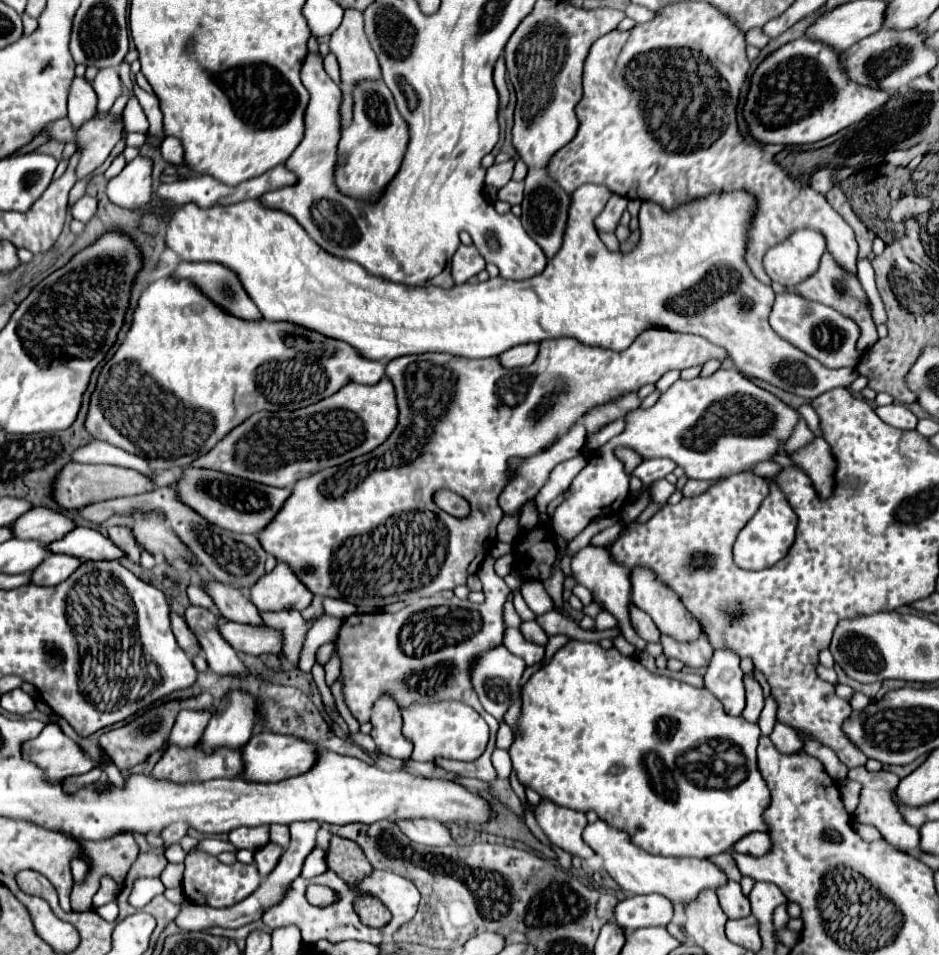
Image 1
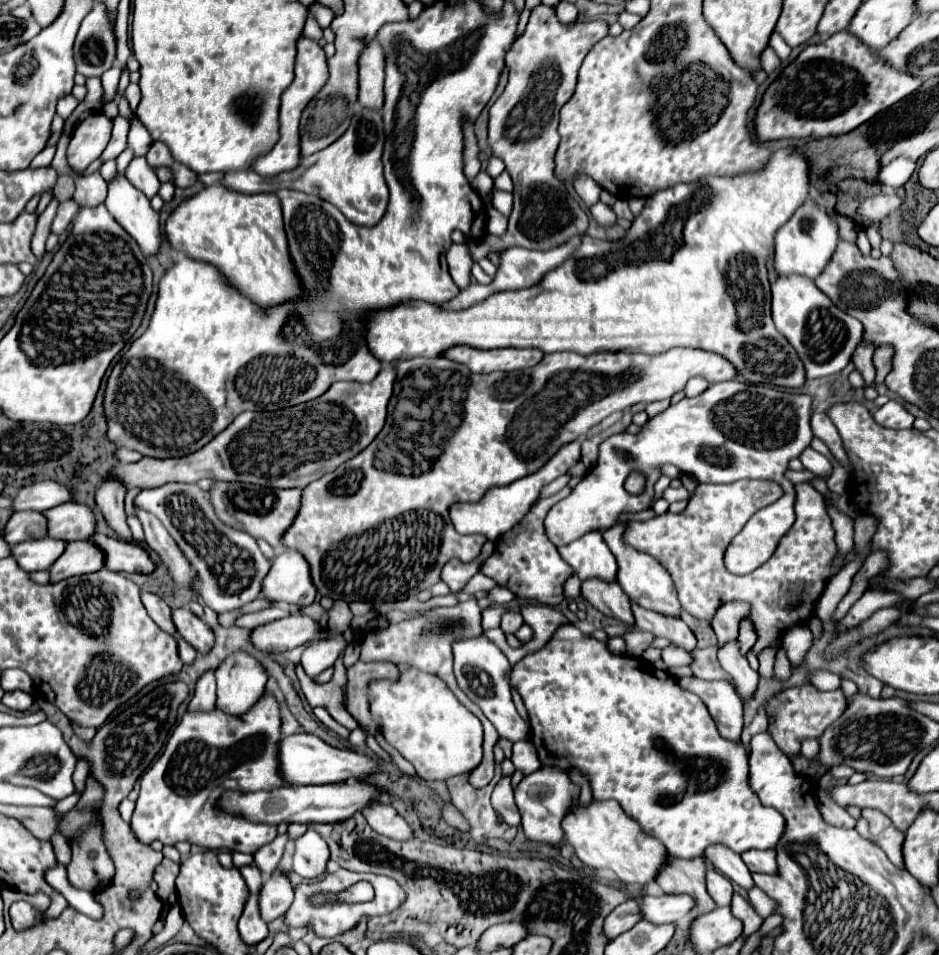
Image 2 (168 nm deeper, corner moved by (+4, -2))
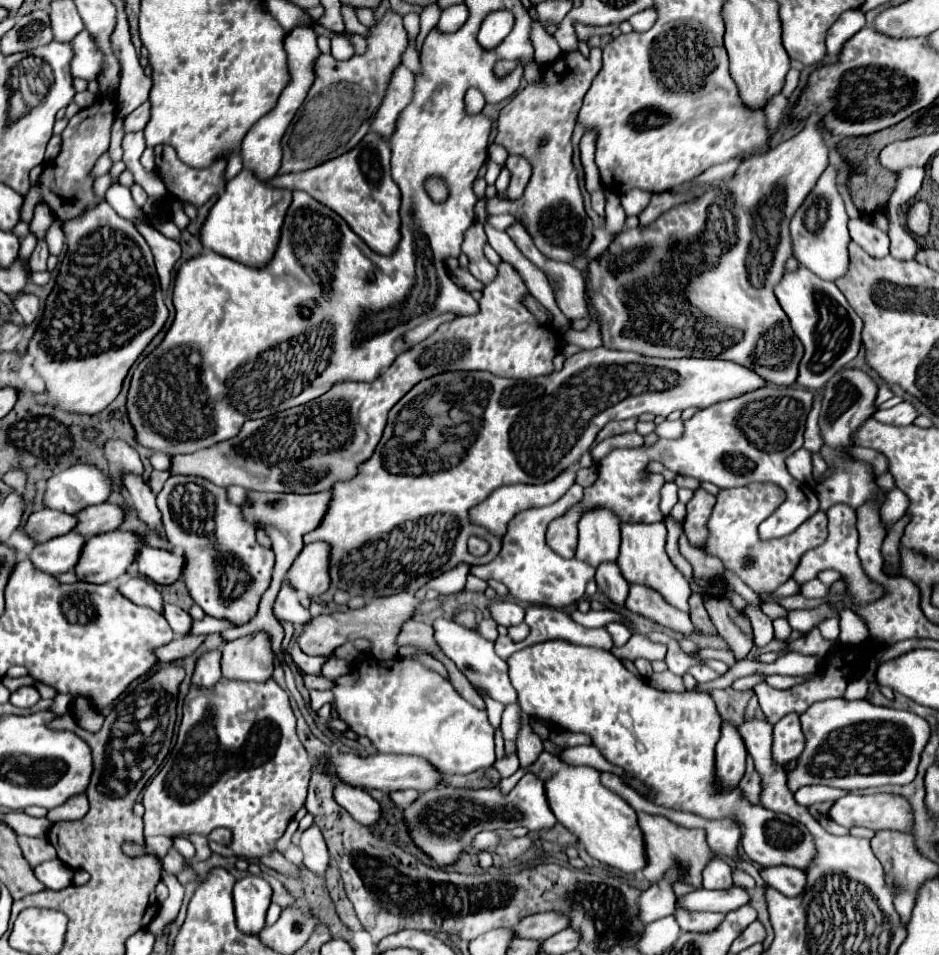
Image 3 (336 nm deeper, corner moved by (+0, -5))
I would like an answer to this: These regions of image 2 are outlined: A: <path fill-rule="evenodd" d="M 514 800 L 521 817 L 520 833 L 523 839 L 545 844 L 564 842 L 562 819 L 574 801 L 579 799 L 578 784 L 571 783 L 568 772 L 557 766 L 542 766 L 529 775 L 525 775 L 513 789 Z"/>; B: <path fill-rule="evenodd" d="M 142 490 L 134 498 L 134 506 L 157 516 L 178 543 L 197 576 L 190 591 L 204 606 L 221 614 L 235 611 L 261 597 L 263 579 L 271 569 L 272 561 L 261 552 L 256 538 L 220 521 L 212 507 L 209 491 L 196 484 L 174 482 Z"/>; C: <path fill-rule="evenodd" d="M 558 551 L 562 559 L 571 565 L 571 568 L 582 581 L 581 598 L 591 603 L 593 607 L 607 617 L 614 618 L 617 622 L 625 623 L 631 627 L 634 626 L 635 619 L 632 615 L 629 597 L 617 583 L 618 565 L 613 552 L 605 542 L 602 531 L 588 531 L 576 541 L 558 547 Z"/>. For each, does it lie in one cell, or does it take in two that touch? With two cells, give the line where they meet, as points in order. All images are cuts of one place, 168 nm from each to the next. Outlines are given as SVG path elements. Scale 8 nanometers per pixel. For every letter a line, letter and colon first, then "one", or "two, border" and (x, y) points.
A: one
B: one
C: two, border (616, 580), (604, 581), (601, 578), (590, 577), (582, 582)

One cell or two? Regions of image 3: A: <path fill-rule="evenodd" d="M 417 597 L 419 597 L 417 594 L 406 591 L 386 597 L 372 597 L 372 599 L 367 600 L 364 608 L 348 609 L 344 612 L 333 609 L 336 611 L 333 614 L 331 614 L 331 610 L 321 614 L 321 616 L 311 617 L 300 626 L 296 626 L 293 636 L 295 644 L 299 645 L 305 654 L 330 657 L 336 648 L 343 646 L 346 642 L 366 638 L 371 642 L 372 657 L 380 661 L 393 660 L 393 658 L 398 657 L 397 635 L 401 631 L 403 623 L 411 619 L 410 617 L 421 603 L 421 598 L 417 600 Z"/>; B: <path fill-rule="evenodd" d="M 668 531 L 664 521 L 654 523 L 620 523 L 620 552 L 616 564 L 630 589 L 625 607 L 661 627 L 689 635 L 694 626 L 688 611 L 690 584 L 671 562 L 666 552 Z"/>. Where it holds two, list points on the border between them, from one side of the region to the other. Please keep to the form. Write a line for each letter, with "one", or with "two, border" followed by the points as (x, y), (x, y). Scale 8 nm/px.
A: one
B: two, border (630, 585), (639, 584), (653, 589), (665, 601), (687, 612)

